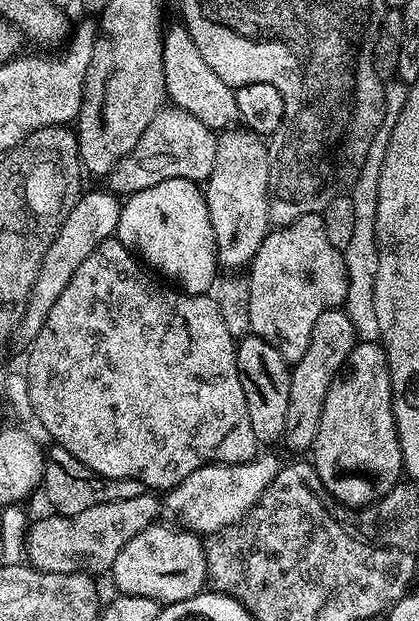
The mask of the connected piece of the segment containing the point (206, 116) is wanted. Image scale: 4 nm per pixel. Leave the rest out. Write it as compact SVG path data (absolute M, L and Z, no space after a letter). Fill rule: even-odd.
M183 25L169 26L164 32L164 89L171 106L181 107L217 133L231 128L240 118L233 84L222 81L206 65L202 53L198 53L198 45Z

